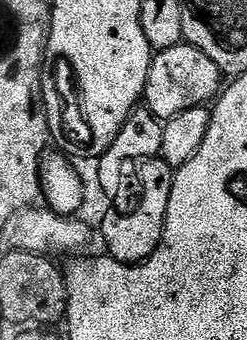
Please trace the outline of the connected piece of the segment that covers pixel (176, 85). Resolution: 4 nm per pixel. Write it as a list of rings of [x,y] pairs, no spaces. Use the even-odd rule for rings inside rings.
[[[182,42],[154,55],[143,104],[158,120],[164,122],[175,114],[183,114],[183,110],[200,108],[216,101],[223,88],[221,80],[223,74],[219,66],[215,66],[215,62],[211,62],[203,50]]]

